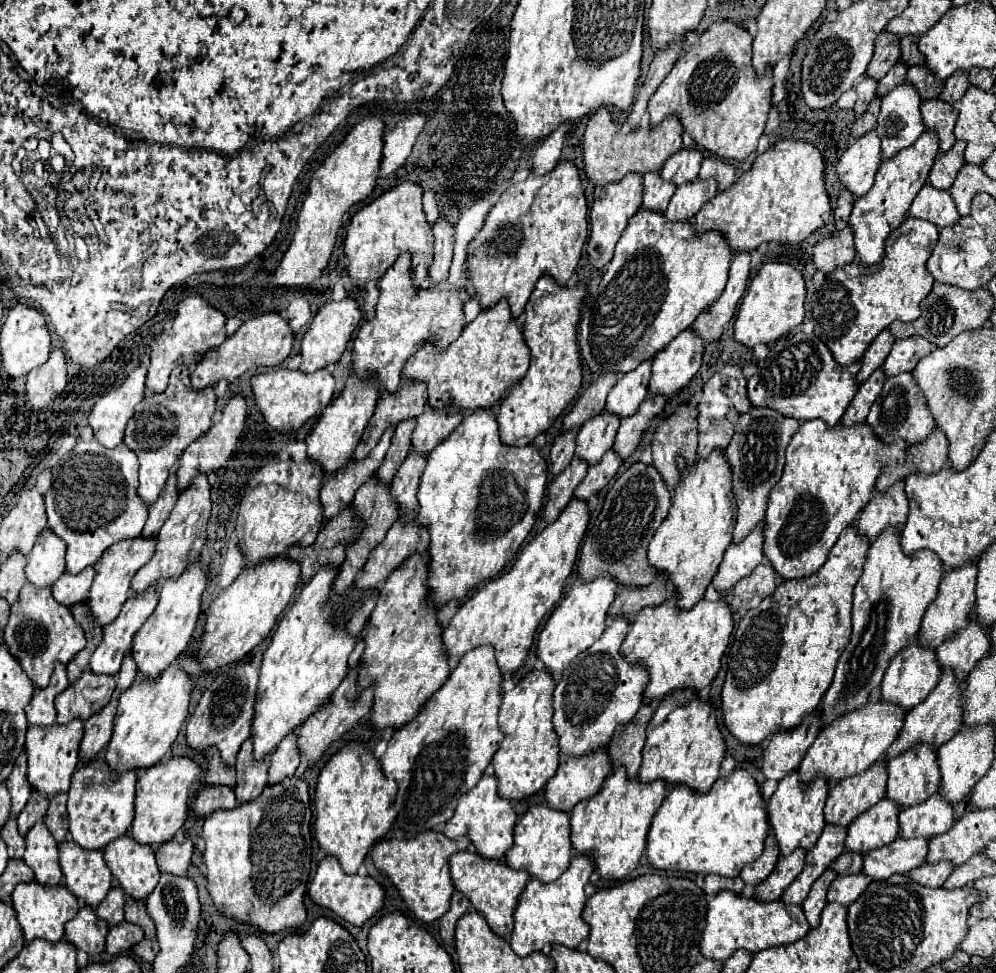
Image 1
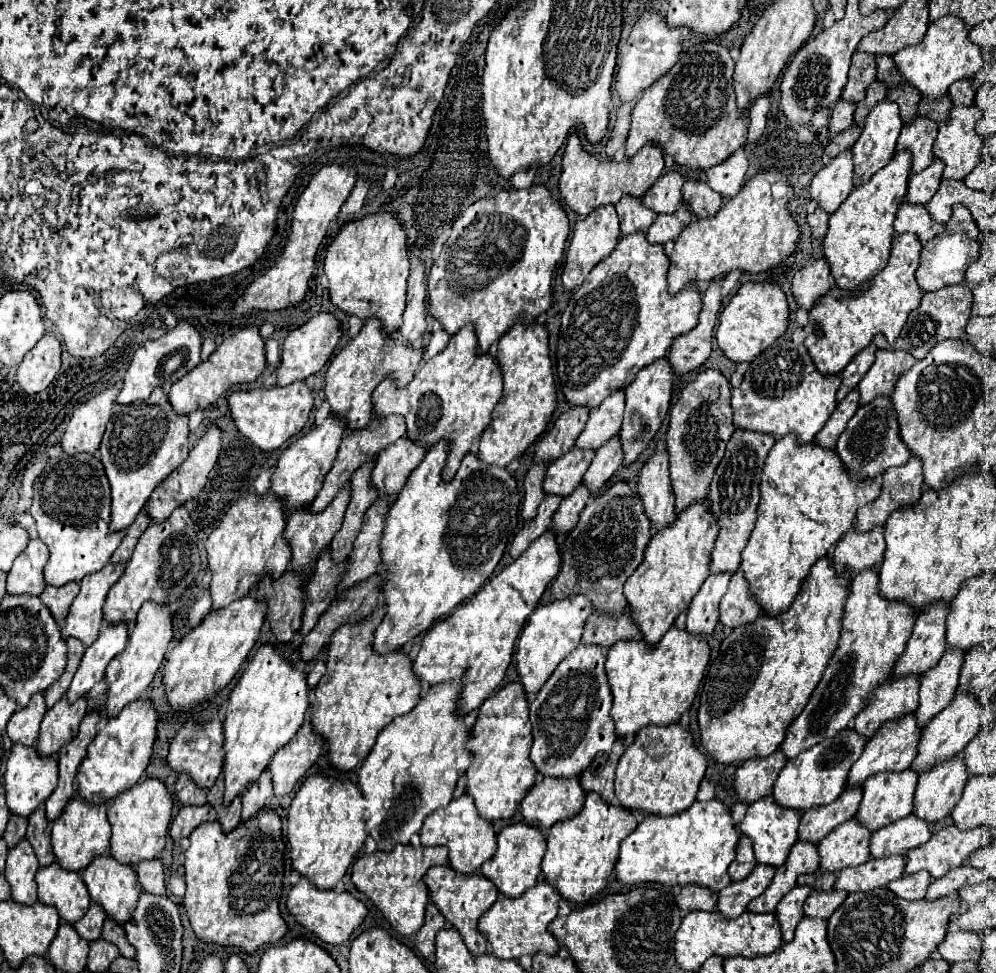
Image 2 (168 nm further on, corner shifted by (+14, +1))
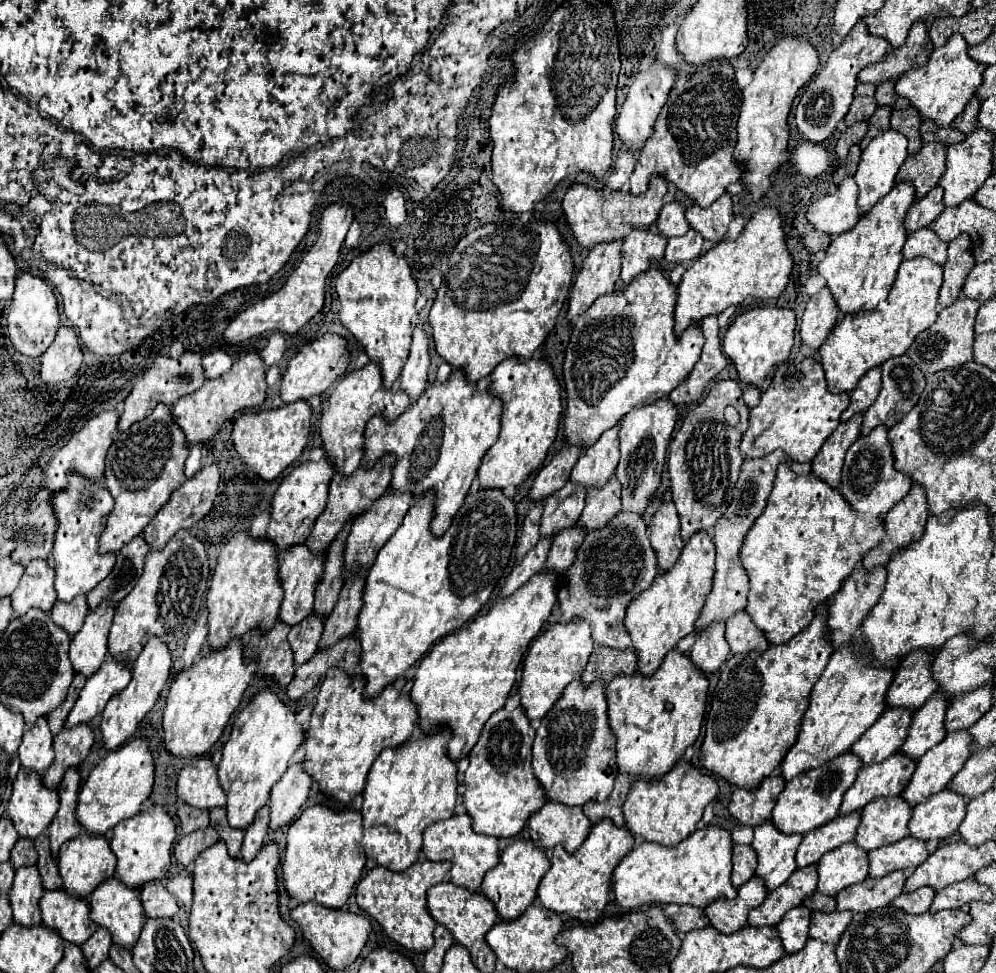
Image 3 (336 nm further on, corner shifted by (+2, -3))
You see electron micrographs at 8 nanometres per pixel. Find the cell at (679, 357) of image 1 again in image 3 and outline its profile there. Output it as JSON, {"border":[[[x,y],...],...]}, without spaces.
{"border":[[[660,399],[642,409],[634,409],[622,419],[618,431],[620,463],[616,467],[616,479],[622,485],[622,511],[642,515],[656,489],[660,487],[666,463],[666,449],[676,425],[676,415],[676,407],[668,399]]]}

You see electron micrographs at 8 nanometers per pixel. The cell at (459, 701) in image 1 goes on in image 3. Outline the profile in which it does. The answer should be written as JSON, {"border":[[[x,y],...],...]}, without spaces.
{"border":[[[436,731],[432,735],[422,735],[420,739],[406,743],[398,749],[384,749],[378,759],[374,761],[368,779],[366,789],[362,791],[364,803],[362,803],[362,819],[364,819],[364,833],[362,833],[362,849],[366,853],[366,859],[374,859],[376,865],[386,867],[390,871],[404,871],[408,869],[422,847],[422,831],[442,819],[448,819],[454,815],[454,805],[458,801],[458,781],[456,781],[456,763],[448,759],[446,745],[450,741],[450,731]]]}

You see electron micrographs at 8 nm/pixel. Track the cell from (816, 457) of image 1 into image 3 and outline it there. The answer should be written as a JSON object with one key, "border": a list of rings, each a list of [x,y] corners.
{"border":[[[786,463],[778,467],[768,503],[748,535],[744,535],[744,545],[740,547],[740,561],[750,579],[746,613],[764,633],[768,643],[786,643],[796,633],[806,629],[816,615],[816,607],[830,601],[864,555],[884,539],[884,523],[872,519],[874,517],[870,515],[862,517],[862,513],[854,511],[844,501],[840,491],[832,489],[822,479],[812,475],[796,475]]]}

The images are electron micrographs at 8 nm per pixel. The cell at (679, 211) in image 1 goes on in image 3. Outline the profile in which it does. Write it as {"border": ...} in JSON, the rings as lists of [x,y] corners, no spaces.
{"border":[[[692,229],[684,237],[672,237],[672,239],[668,239],[664,259],[668,263],[690,263],[700,255],[702,241],[704,239],[700,237],[700,233],[696,233]]]}

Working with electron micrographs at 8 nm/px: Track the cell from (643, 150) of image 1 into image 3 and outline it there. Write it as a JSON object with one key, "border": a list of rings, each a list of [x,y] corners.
{"border":[[[658,175],[650,181],[650,187],[642,195],[632,195],[626,191],[612,193],[610,189],[590,189],[586,185],[572,185],[562,201],[562,211],[574,239],[584,247],[592,249],[598,243],[624,239],[632,229],[650,229],[662,209],[662,197],[666,195],[668,183]]]}

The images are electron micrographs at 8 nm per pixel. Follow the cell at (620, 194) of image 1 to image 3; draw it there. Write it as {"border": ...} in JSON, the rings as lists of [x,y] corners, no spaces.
{"border":[[[622,241],[600,243],[588,253],[582,271],[576,275],[572,285],[568,313],[566,313],[568,321],[580,317],[596,301],[596,297],[610,295],[612,289],[616,289],[616,281],[620,277],[620,261],[622,261],[620,247]]]}

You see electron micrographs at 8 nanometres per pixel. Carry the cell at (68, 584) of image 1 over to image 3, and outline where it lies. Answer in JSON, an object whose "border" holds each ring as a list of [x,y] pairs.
{"border":[[[76,597],[76,601],[70,601],[70,603],[56,601],[50,611],[52,621],[70,635],[76,635],[80,631],[80,625],[84,623],[86,615],[88,615],[86,597]]]}

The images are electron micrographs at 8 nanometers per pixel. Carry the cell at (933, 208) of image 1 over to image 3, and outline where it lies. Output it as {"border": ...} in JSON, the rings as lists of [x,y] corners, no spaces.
{"border":[[[920,229],[912,233],[902,249],[904,259],[914,259],[914,257],[928,257],[938,265],[946,263],[946,243],[936,237],[932,229]]]}

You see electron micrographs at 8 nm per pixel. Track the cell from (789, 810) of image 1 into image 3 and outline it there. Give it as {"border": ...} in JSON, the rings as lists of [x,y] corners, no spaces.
{"border":[[[764,821],[764,825],[754,829],[752,847],[758,855],[756,877],[764,881],[768,891],[778,889],[792,875],[792,871],[796,871],[794,855],[800,841],[800,835],[780,833],[772,821]]]}

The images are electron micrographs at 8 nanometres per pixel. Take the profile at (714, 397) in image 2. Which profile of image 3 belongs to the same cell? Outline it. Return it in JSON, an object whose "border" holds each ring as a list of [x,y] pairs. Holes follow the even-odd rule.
{"border":[[[718,381],[708,395],[684,419],[680,431],[668,447],[668,473],[672,481],[672,499],[682,525],[682,541],[688,541],[698,531],[708,531],[728,509],[732,489],[740,477],[744,457],[740,453],[742,435],[748,429],[748,407],[742,399],[742,389],[736,381]],[[732,405],[740,413],[738,425],[730,427],[724,419],[724,409]]]}

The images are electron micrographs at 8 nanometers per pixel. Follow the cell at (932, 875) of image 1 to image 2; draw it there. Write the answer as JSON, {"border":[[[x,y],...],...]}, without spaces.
{"border":[[[920,871],[920,873],[904,875],[904,877],[896,879],[896,881],[892,881],[888,885],[888,889],[894,891],[898,897],[904,897],[908,901],[916,901],[916,899],[922,899],[926,895],[926,889],[928,889],[930,881],[932,881],[930,873]]]}

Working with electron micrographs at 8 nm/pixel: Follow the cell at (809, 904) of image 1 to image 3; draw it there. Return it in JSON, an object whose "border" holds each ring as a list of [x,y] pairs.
{"border":[[[800,905],[800,907],[790,909],[782,917],[782,921],[776,925],[776,933],[780,935],[786,953],[796,953],[806,945],[808,923],[810,923],[810,911]]]}

